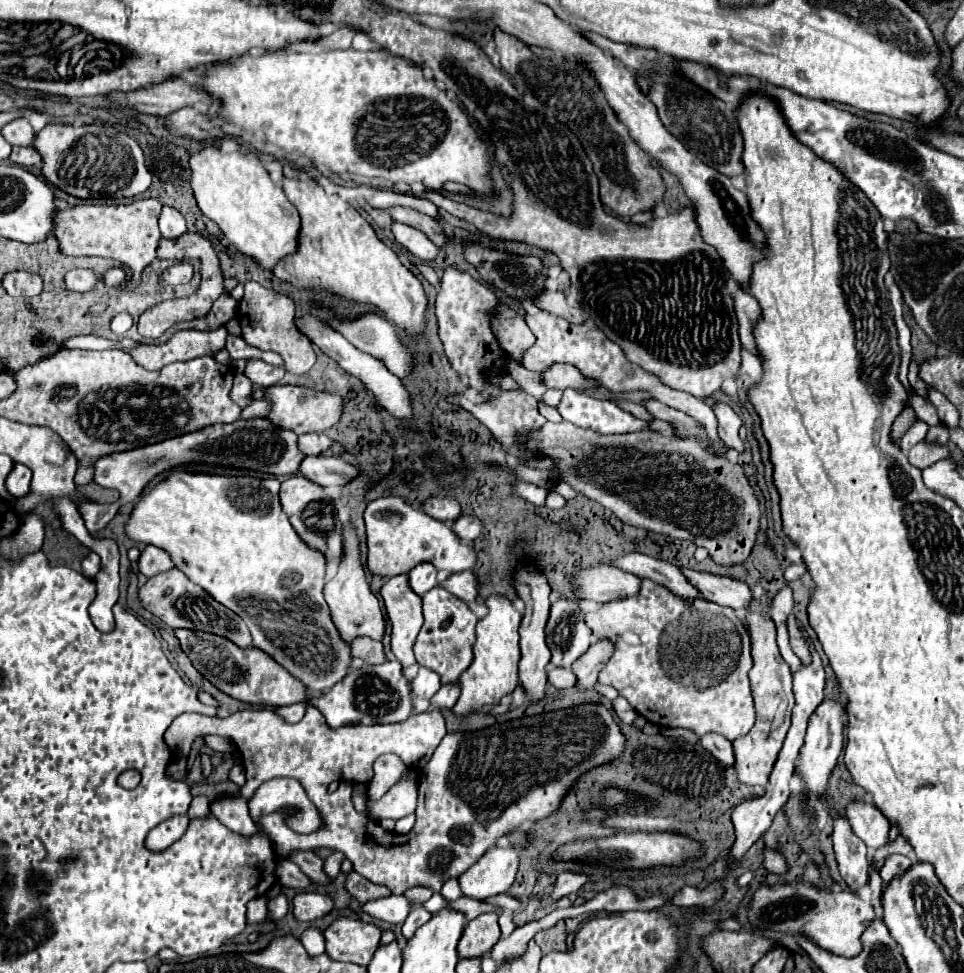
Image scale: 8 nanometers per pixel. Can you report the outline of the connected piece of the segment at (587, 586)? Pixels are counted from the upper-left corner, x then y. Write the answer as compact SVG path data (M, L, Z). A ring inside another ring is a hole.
M598 566L578 572L572 582L576 586L578 598L594 600L594 602L612 602L612 600L636 596L642 578L624 572L616 566Z

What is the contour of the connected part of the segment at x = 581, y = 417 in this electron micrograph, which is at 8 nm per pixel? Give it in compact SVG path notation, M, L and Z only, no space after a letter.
M572 388L564 390L558 412L564 420L580 428L590 428L598 434L638 432L648 426L648 422L634 418L630 412L620 410L612 400L596 400Z

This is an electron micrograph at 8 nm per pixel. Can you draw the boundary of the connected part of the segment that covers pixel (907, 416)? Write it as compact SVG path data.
M904 406L904 410L898 414L894 426L892 426L892 440L900 442L900 438L906 434L906 430L916 422L916 412L910 406Z

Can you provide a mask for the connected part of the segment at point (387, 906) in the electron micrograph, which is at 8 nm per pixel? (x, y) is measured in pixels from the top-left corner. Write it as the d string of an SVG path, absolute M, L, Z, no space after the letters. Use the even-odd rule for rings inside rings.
M388 896L388 898L366 902L362 910L374 918L384 920L384 922L402 924L410 912L410 906L412 904L406 896Z

